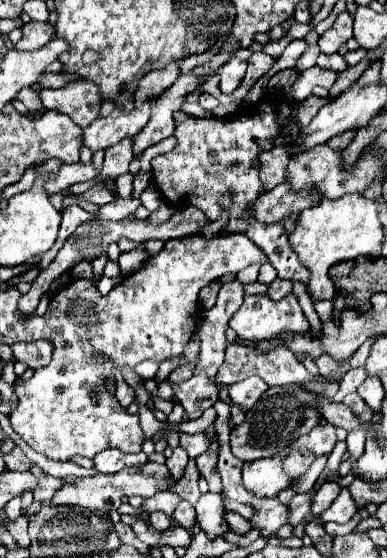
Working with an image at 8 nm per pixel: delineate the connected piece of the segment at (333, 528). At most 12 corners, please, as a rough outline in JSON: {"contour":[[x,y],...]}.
{"contour":[[355,515],[347,525],[327,523],[325,531],[331,537],[347,535],[359,523],[359,515]]}

